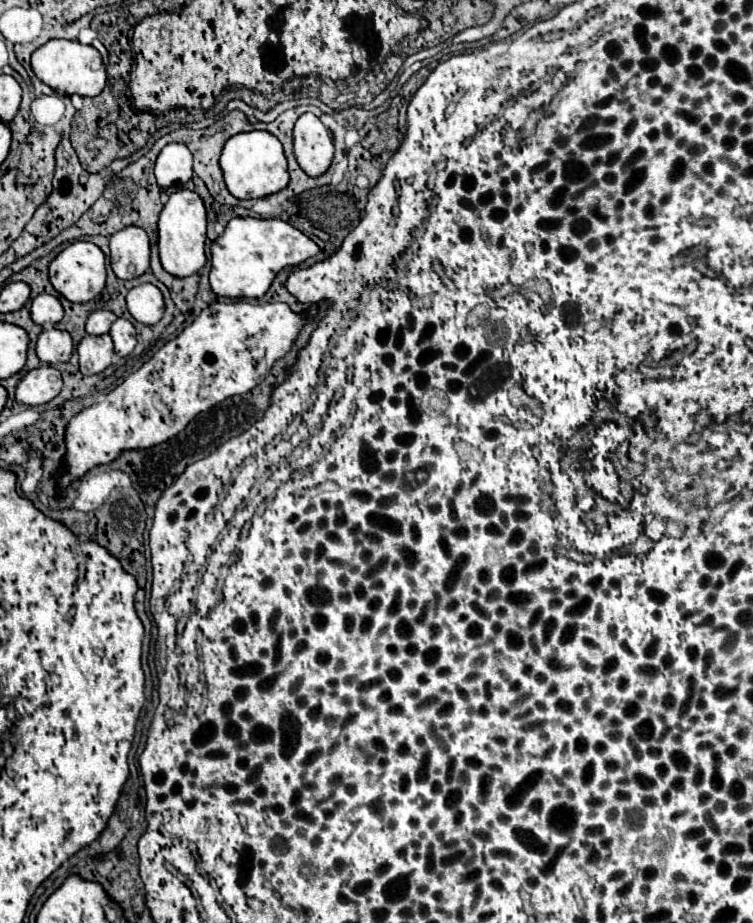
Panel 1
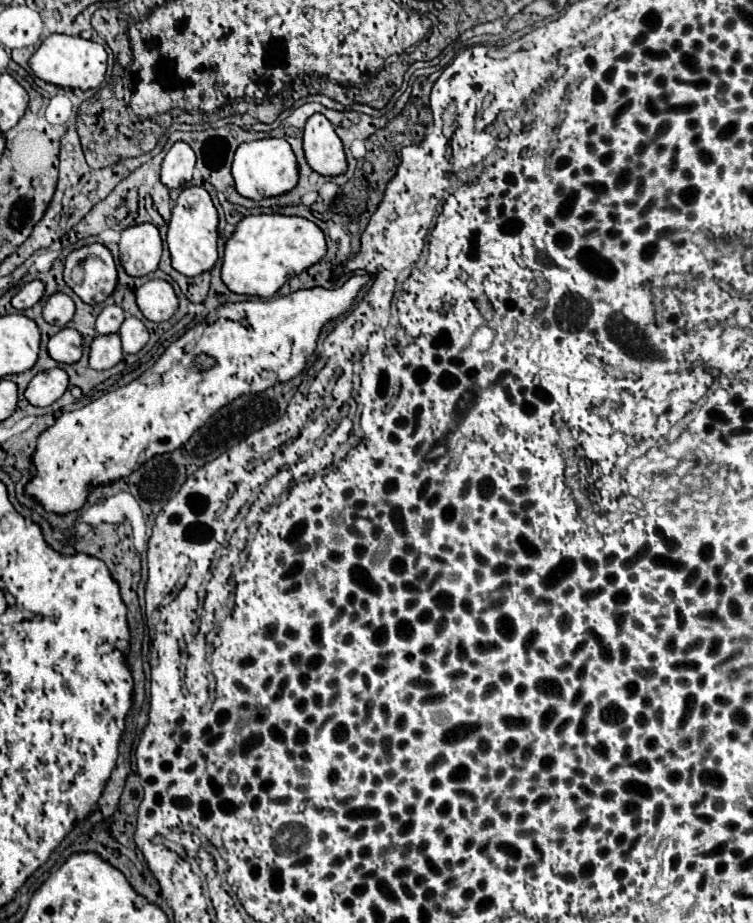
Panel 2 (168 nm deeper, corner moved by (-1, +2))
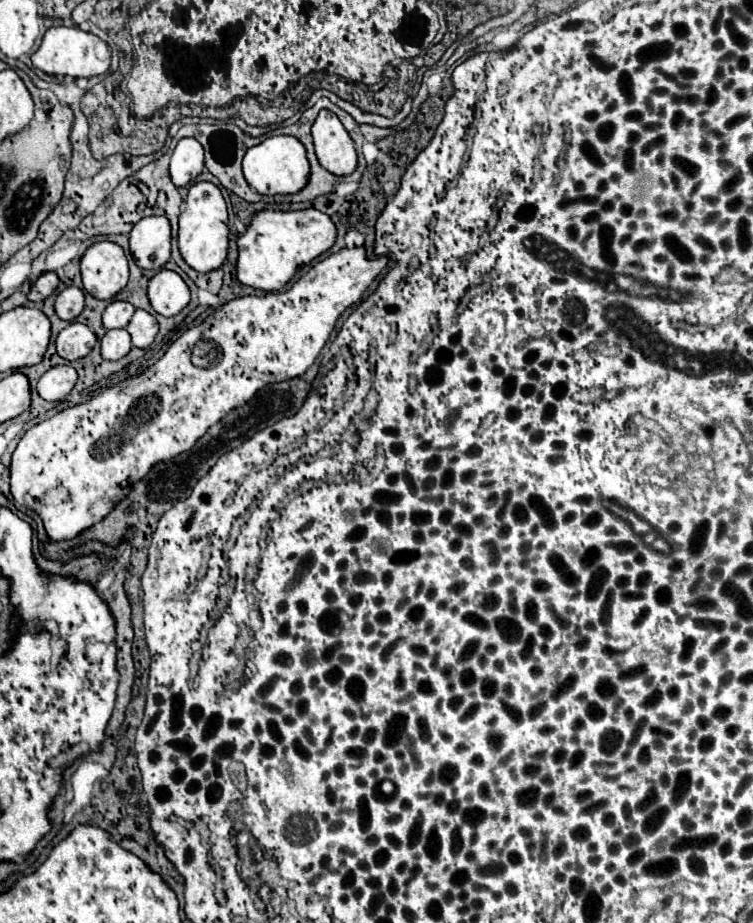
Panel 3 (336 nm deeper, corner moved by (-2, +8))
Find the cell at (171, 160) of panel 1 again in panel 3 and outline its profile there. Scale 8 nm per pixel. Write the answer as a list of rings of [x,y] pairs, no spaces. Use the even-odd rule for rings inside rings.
[[[181,138],[171,154],[171,180],[175,186],[185,186],[203,170],[203,146],[195,138]]]

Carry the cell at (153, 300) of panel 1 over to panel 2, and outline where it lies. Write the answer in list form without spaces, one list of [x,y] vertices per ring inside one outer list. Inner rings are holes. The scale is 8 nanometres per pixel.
[[[148,280],[138,288],[136,302],[150,322],[166,322],[178,310],[178,296],[166,280]]]

